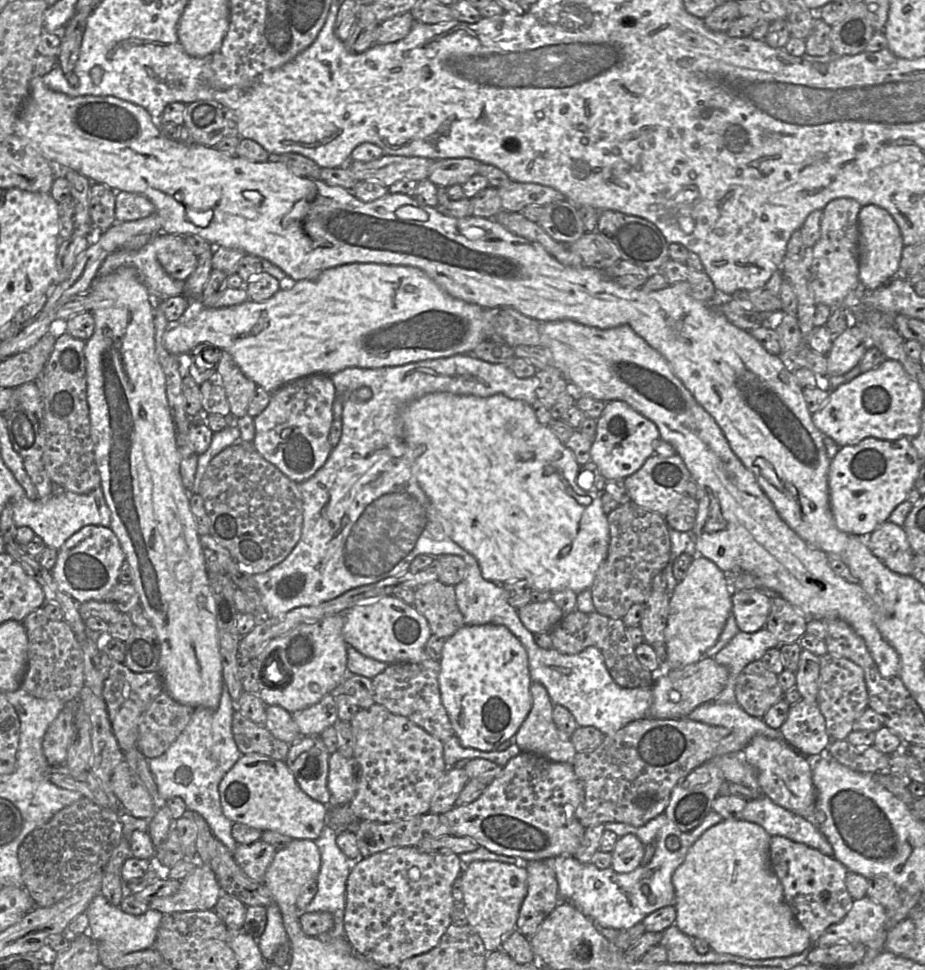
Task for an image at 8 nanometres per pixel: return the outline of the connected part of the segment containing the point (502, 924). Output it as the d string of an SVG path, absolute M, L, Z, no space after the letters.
M478 860L463 867L460 875L468 925L481 937L488 952L499 950L503 941L516 930L521 904L527 894L527 871L509 863Z

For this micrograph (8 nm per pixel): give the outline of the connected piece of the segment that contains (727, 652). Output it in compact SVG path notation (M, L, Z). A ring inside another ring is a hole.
M766 628L754 633L739 631L732 640L722 648L713 658L727 667L729 677L725 688L716 697L719 703L735 703L735 685L741 671L751 662L761 660L770 648L779 648L780 642Z

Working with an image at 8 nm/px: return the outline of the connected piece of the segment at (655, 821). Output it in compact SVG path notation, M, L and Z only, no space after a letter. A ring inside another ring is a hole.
M710 811L702 822L690 831L683 832L664 814L661 813L646 824L635 827L625 823L608 822L605 830L614 832L618 837L634 834L644 844L656 842L655 852L651 861L640 865L628 873L617 873L611 867L598 869L593 863L581 863L574 856L557 856L551 858L558 893L561 901L572 903L585 916L592 919L603 928L628 929L641 922L650 913L669 905L674 905L675 890L672 884L673 872L679 867L689 848L710 827L721 822L723 817L715 811ZM669 836L679 838L680 847L670 851L666 847Z

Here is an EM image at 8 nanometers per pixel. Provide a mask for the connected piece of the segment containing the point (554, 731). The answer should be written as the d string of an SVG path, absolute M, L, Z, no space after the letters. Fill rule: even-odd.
M531 684L532 707L514 736L521 752L541 755L553 762L572 763L577 753L569 738L561 736L553 720L553 707L543 684Z

